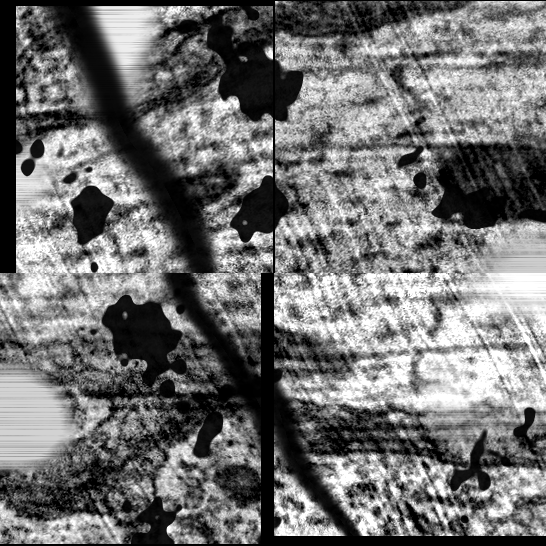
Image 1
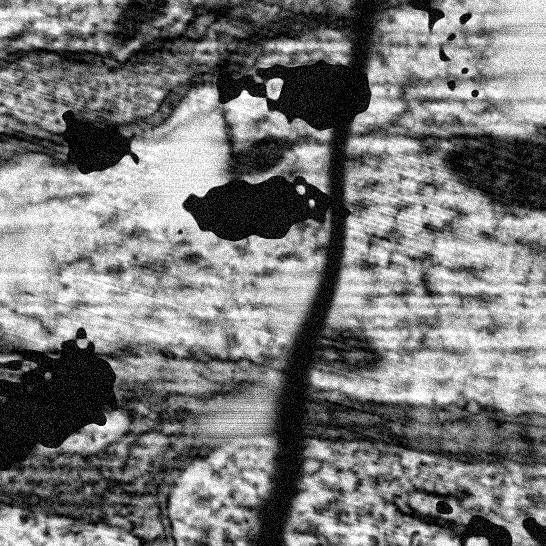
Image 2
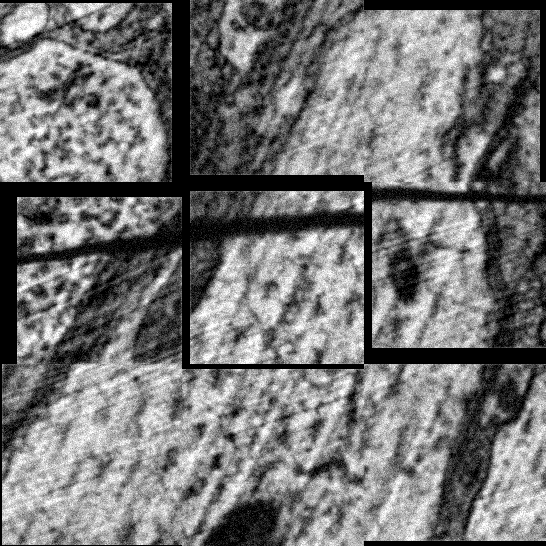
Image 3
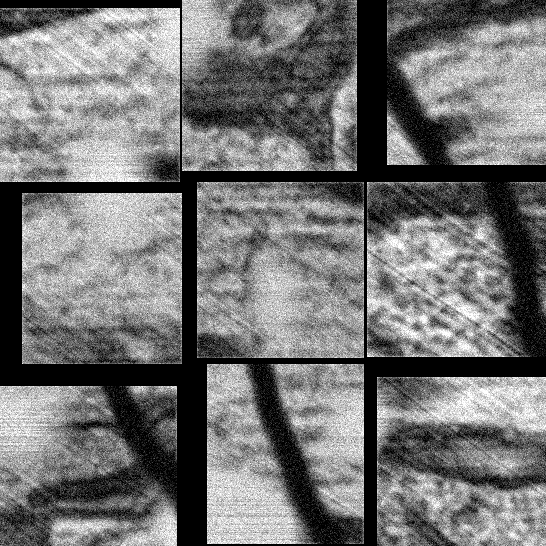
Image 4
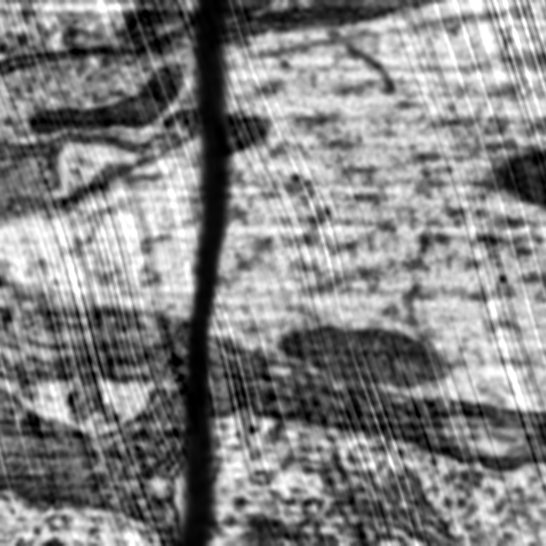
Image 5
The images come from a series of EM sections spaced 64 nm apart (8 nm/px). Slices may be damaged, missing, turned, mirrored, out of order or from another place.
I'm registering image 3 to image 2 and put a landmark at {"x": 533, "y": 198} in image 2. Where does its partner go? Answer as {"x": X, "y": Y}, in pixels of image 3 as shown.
{"x": 213, "y": 545}

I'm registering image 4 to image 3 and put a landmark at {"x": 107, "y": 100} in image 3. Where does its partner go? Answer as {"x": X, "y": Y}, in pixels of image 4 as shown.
{"x": 375, "y": 303}

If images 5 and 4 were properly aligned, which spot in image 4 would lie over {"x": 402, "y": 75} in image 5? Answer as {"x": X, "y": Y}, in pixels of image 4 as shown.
{"x": 45, "y": 89}

